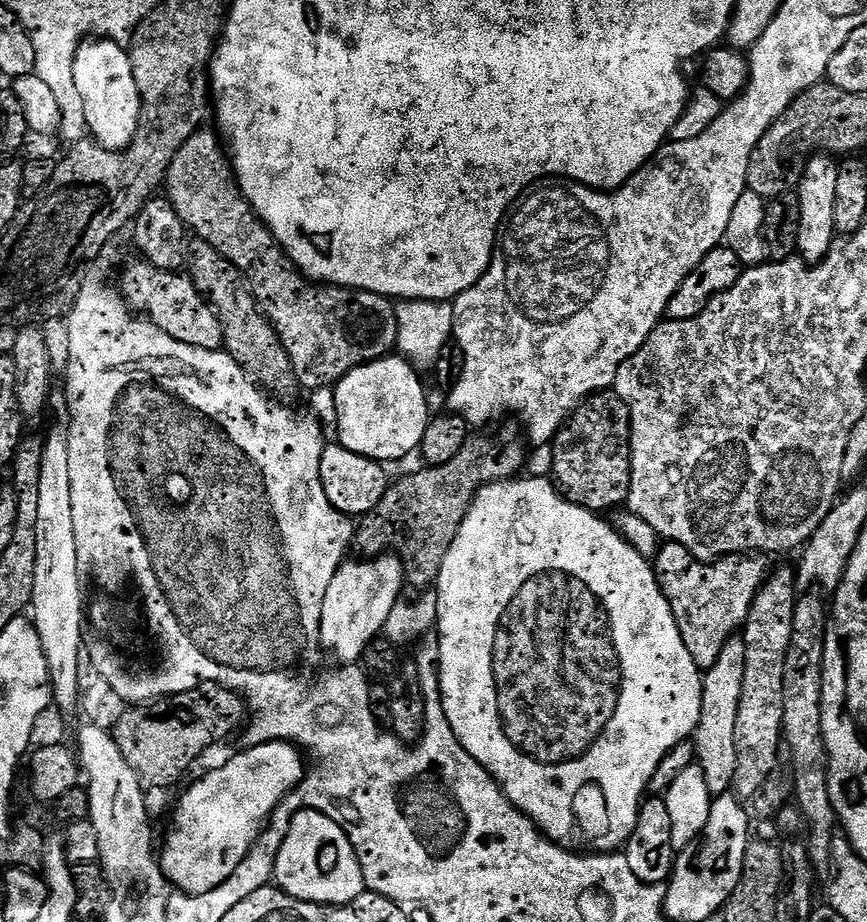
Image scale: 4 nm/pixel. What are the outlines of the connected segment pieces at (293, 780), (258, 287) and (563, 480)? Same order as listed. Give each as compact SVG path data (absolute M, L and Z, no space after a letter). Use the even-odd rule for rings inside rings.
M275 740L269 744L253 744L243 750L245 752L230 757L225 764L210 769L201 780L194 781L181 794L180 801L176 804L176 813L172 816L172 829L164 840L164 853L159 853L158 859L169 885L173 889L187 892L189 896L206 894L206 890L222 886L222 882L226 882L226 878L230 878L230 874L238 870L242 858L246 858L248 851L257 843L260 831L265 831L274 809L304 778L306 760L301 749L295 744Z
M197 130L190 138L186 138L186 142L178 150L178 154L174 154L174 162L170 162L168 174L166 177L166 198L174 206L174 210L179 214L184 222L185 229L196 231L195 235L201 240L205 240L210 246L214 246L214 250L218 250L218 254L222 254L222 258L229 260L239 272L244 275L244 283L248 285L253 296L256 297L256 303L260 305L261 312L264 313L266 319L272 323L272 328L278 334L278 338L282 342L282 346L286 350L286 354L290 354L290 362L294 366L294 374L296 375L296 383L301 389L313 390L315 388L331 388L340 383L340 379L347 373L353 372L358 366L369 364L375 360L381 360L383 356L389 355L397 347L396 339L398 338L398 318L395 317L396 304L389 297L379 296L377 292L361 292L355 288L338 288L335 284L326 284L323 282L309 282L298 271L295 264L288 259L284 249L276 243L274 234L262 221L259 216L252 211L248 200L236 184L236 173L233 172L229 157L226 155L225 149L222 147L222 141L215 131L204 132L205 130Z
M605 390L597 392L595 396L589 396L567 420L564 425L556 431L556 437L552 439L552 449L554 450L554 466L552 467L551 479L554 481L560 495L566 497L570 502L574 502L578 506L588 508L597 514L607 513L607 508L616 510L627 501L628 491L630 490L630 474L632 473L632 420L628 417L628 405L622 402L622 398L616 395L615 391Z

